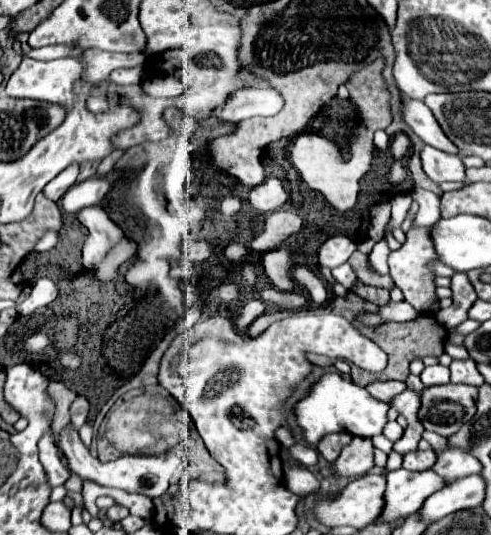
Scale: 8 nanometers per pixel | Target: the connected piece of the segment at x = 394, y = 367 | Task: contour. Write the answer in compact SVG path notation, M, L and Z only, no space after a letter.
M425 313L423 317L419 317L411 323L383 323L383 325L379 325L373 331L373 341L385 349L385 353L389 355L389 365L381 373L353 373L353 383L361 385L361 387L367 387L373 381L389 381L389 379L405 381L409 375L409 363L415 357L427 357L427 355L441 357L445 351L443 345L447 341L447 329L443 329L433 315Z

